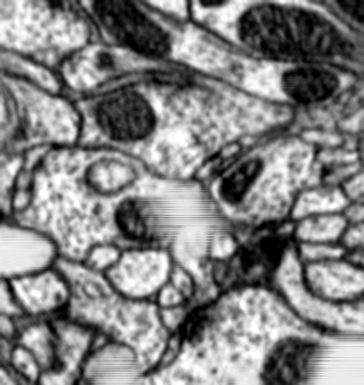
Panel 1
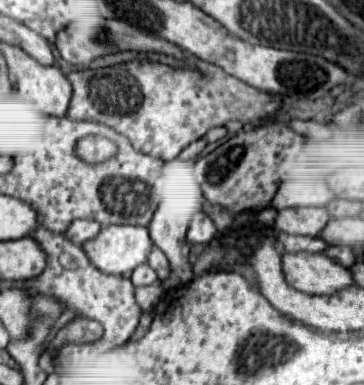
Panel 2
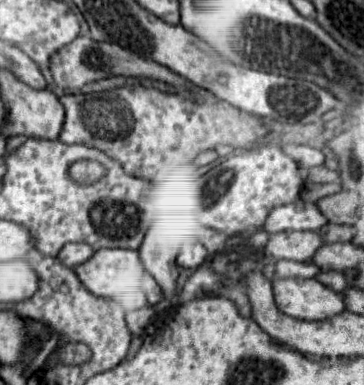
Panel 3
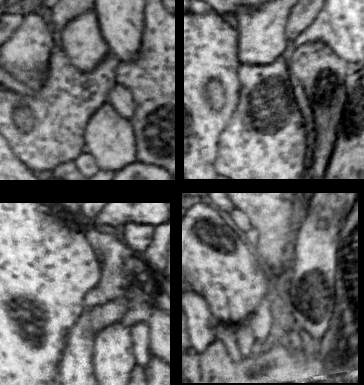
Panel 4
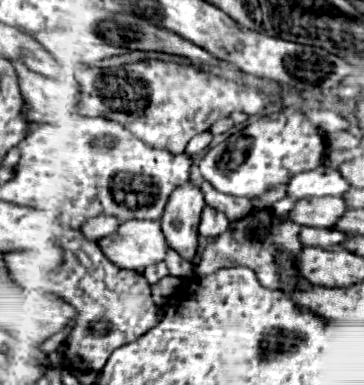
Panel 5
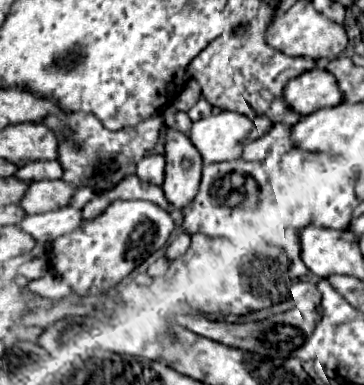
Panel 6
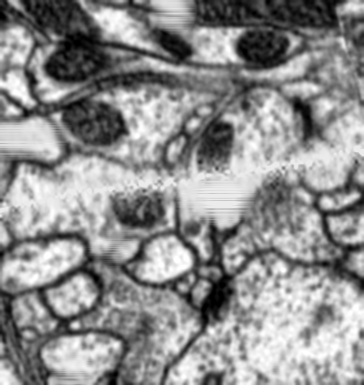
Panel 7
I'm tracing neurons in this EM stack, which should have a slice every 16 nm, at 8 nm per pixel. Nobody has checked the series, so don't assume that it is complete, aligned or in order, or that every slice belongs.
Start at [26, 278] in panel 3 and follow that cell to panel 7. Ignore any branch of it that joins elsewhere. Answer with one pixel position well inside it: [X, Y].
[77, 295]

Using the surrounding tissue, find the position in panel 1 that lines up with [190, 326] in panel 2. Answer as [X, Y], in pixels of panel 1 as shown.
[220, 343]

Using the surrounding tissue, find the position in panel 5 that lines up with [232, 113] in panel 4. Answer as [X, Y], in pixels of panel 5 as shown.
[126, 128]

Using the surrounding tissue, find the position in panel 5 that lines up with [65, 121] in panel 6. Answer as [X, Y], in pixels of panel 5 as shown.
[291, 283]

